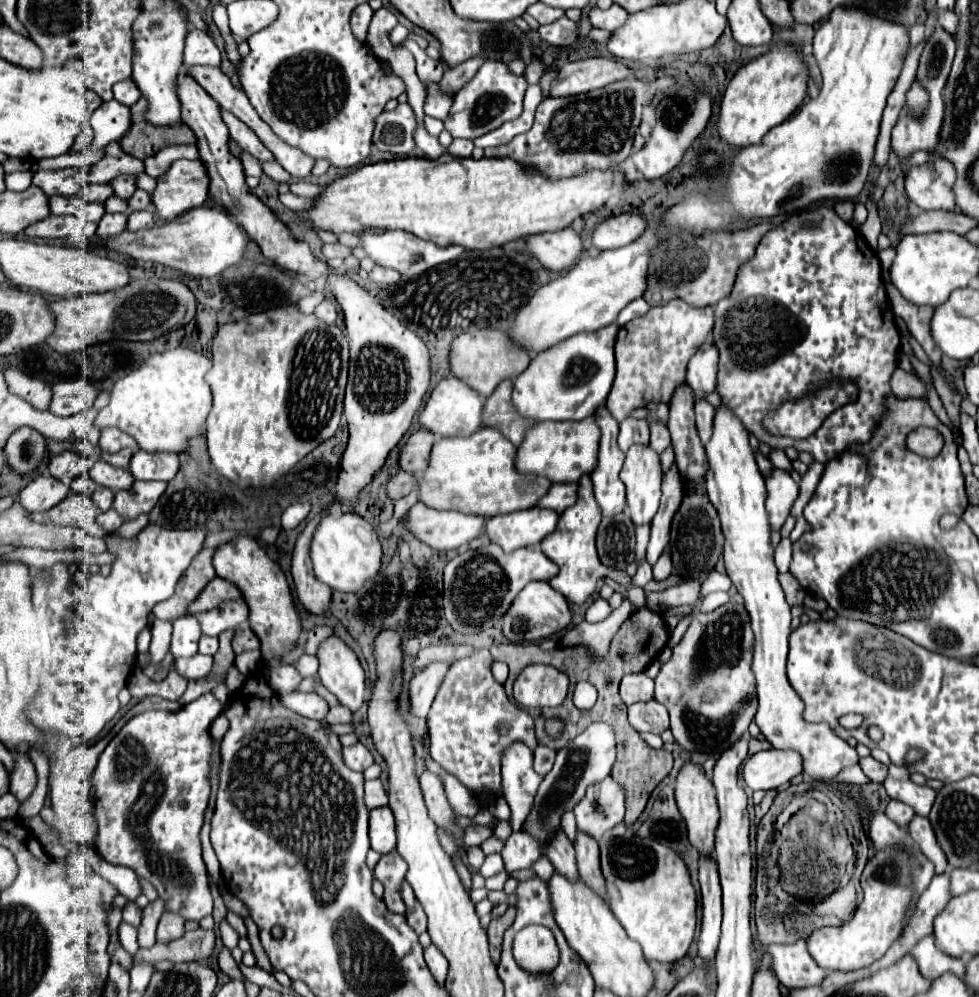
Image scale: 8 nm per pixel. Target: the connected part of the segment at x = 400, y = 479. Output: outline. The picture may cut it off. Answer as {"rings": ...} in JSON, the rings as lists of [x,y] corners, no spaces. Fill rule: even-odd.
{"rings":[[[397,472],[387,482],[387,496],[391,500],[399,500],[399,498],[407,496],[411,492],[411,488],[413,488],[413,474],[409,474],[409,472]]]}

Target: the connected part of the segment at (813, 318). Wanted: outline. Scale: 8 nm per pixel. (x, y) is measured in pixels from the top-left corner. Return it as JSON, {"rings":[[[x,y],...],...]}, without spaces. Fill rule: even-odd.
{"rings":[[[819,206],[787,218],[761,238],[755,248],[755,256],[739,266],[731,294],[715,306],[713,340],[719,348],[717,386],[723,404],[727,404],[741,418],[749,432],[771,448],[785,450],[793,446],[795,450],[809,452],[817,462],[825,464],[853,442],[867,442],[871,438],[875,424],[885,412],[885,394],[891,392],[889,378],[897,366],[897,346],[901,336],[889,306],[877,252],[871,250],[859,230],[841,220],[831,206]],[[807,220],[815,220],[817,228],[803,228]],[[751,350],[757,352],[755,360],[761,358],[759,362],[749,360],[747,354],[751,354]],[[833,378],[853,380],[859,388],[859,398],[857,402],[833,412],[813,436],[793,440],[787,436],[773,436],[763,428],[763,418],[771,410],[825,388]]]}

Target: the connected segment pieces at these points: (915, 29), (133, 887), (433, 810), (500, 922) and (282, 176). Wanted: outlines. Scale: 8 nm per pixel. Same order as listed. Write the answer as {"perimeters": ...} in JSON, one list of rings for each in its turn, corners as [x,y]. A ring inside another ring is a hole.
{"perimeters":[[[[916,24],[914,25],[909,32],[910,35],[910,43],[909,43],[909,49],[913,48],[913,46],[917,46],[917,44],[920,44],[925,37],[925,24]]],[[[99,860],[95,864],[95,870],[101,872],[101,876],[105,876],[107,880],[113,880],[113,884],[117,884],[117,888],[121,890],[121,895],[130,901],[135,901],[142,894],[141,883],[137,874],[127,868],[127,866],[113,866],[105,860]]],[[[423,772],[419,776],[419,786],[421,786],[421,792],[423,792],[423,800],[427,804],[429,816],[441,828],[451,832],[459,840],[459,846],[463,846],[463,828],[453,824],[455,814],[453,814],[453,810],[451,810],[451,806],[447,802],[447,796],[445,796],[445,790],[443,790],[443,784],[441,784],[439,776],[435,776],[431,772]]],[[[509,906],[507,912],[497,918],[497,920],[491,920],[489,928],[487,928],[487,936],[489,936],[489,948],[491,948],[491,958],[493,962],[497,964],[499,962],[499,954],[501,954],[501,940],[503,940],[503,932],[513,924],[515,920],[515,908]]],[[[259,161],[263,172],[277,182],[286,182],[290,174],[277,162]]]]}

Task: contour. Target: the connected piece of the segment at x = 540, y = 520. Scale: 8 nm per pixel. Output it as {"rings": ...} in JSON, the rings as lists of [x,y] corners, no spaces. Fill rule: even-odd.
{"rings":[[[529,508],[487,518],[483,534],[489,542],[499,544],[505,552],[511,552],[523,546],[537,546],[549,532],[553,532],[557,520],[557,512]]]}

